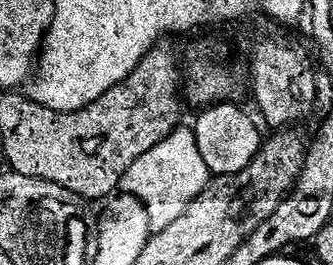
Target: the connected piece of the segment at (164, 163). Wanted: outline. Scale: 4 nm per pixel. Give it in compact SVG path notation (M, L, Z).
M171 145L154 148L151 155L138 160L124 174L123 190L132 198L144 204L150 217L153 232L166 229L166 225L174 225L182 213L196 198L200 196L210 182L210 174L202 155L195 146L170 147Z

